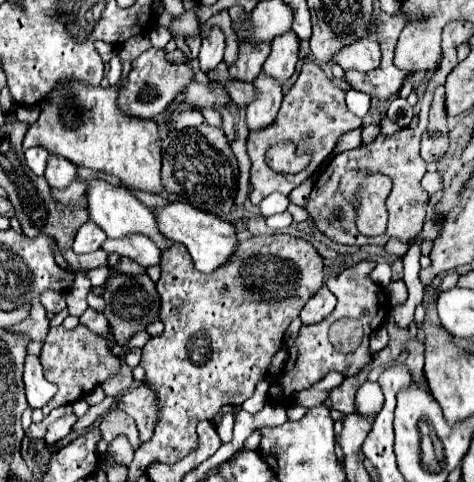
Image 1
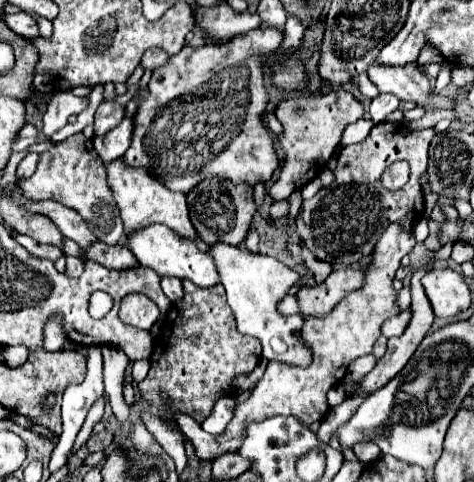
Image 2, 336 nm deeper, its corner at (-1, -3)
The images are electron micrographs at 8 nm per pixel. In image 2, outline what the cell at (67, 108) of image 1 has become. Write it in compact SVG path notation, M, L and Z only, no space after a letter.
M122 159L106 165L106 171L108 171L108 185L112 187L114 199L118 203L126 235L132 235L134 231L140 231L142 227L148 227L152 223L162 223L162 225L170 227L172 231L176 231L180 237L186 237L192 241L196 239L194 225L188 219L188 203L182 193L168 191L160 181L150 177L150 173L146 169L128 167Z

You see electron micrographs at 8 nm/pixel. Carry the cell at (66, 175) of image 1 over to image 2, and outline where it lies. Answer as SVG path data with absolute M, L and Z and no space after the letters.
M54 91L52 99L44 111L44 127L42 133L50 137L58 129L62 129L68 123L70 115L78 115L86 109L86 103L82 97L76 97L68 91Z

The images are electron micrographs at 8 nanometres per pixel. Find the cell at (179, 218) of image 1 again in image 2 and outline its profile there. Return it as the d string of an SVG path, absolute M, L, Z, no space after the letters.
M216 243L214 247L210 247L208 253L214 257L216 269L222 279L220 283L228 293L228 305L234 311L238 331L260 339L262 355L266 359L296 367L308 367L312 355L306 343L302 343L302 315L286 317L278 313L278 303L288 295L288 289L300 279L300 275L274 257L250 253L244 245L232 247L226 243Z

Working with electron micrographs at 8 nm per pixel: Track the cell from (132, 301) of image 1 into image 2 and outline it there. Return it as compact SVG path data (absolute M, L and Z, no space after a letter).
M128 295L120 305L120 319L138 329L150 329L160 317L158 305L144 295Z

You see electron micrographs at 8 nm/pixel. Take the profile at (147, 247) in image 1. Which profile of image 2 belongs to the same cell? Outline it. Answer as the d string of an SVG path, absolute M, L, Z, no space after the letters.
M164 277L164 279L162 279L162 289L164 289L166 297L168 297L172 303L182 301L184 291L182 291L182 281L180 281L180 279L176 279L176 277Z

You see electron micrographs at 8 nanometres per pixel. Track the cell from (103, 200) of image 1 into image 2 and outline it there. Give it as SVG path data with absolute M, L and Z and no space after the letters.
M150 225L146 229L136 231L128 239L130 251L136 255L136 259L144 265L154 269L160 277L178 277L178 279L190 279L198 287L214 287L220 283L218 271L214 267L214 259L210 259L208 253L200 251L198 245L190 239L184 239L176 235L166 225Z

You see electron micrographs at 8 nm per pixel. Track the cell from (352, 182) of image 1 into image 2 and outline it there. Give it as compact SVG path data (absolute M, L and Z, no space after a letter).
M390 223L390 227L384 231L382 239L376 243L376 249L372 253L372 263L366 271L366 285L354 293L348 293L328 315L304 317L302 339L306 341L308 347L312 347L312 353L314 353L312 365L302 369L280 361L270 361L264 377L250 391L250 397L236 405L234 417L222 435L207 433L202 430L200 423L190 419L190 415L182 415L180 411L174 411L174 421L178 429L194 443L196 455L200 459L212 461L218 455L238 451L244 439L244 427L250 421L262 421L274 415L292 415L304 427L308 427L314 421L324 419L324 415L328 413L328 401L326 401L328 389L332 389L346 375L346 369L354 359L372 353L374 343L380 337L382 323L400 313L400 307L396 305L398 293L392 281L394 281L396 269L400 267L402 257L410 253L414 245L416 245L416 237L412 231L406 231L400 223Z

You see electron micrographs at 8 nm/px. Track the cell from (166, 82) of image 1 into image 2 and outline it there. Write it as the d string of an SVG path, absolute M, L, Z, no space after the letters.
M102 103L94 117L94 135L106 135L124 119L124 107L118 103Z

